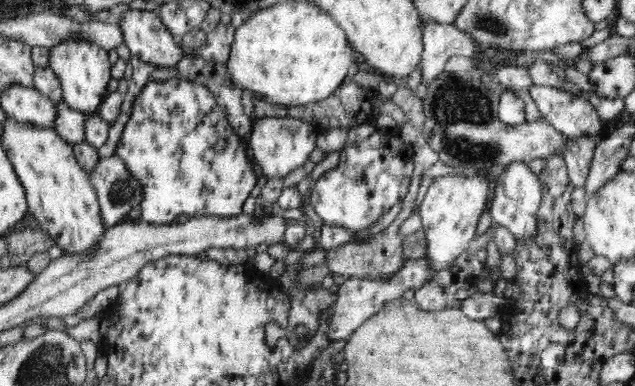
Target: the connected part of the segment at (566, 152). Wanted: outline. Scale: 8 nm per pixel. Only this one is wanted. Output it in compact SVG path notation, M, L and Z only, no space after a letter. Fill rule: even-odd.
M584 136L583 138L568 137L565 148L562 150L569 179L577 187L583 188L589 165L593 159L594 149L600 143L602 136Z

